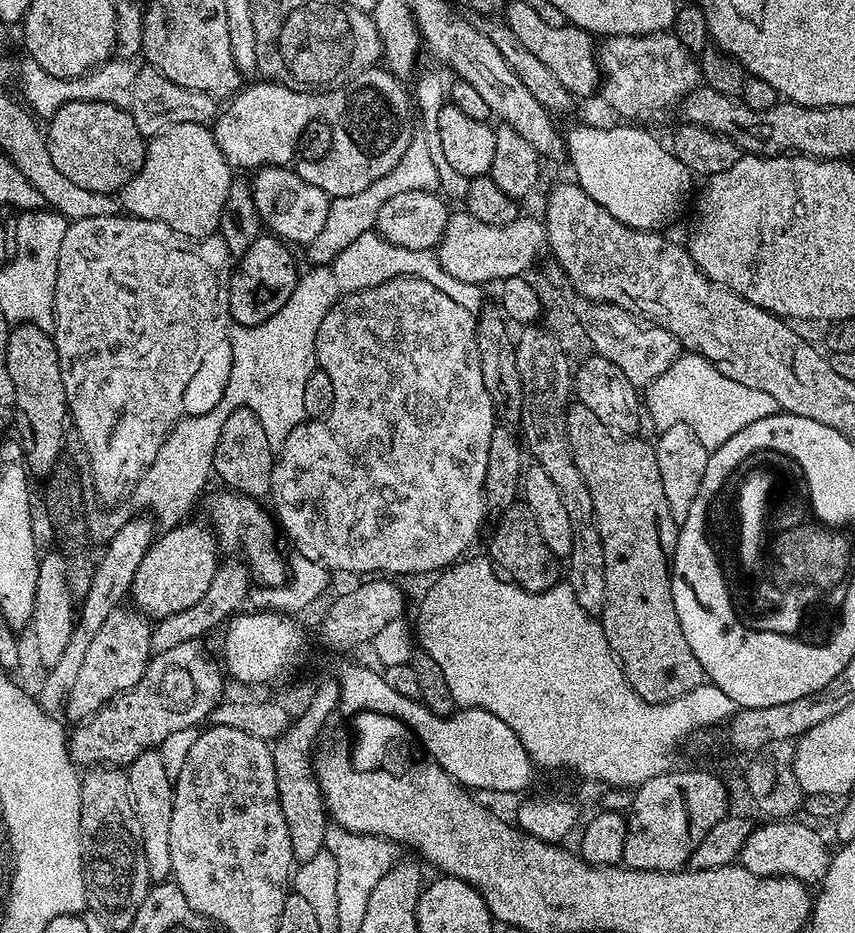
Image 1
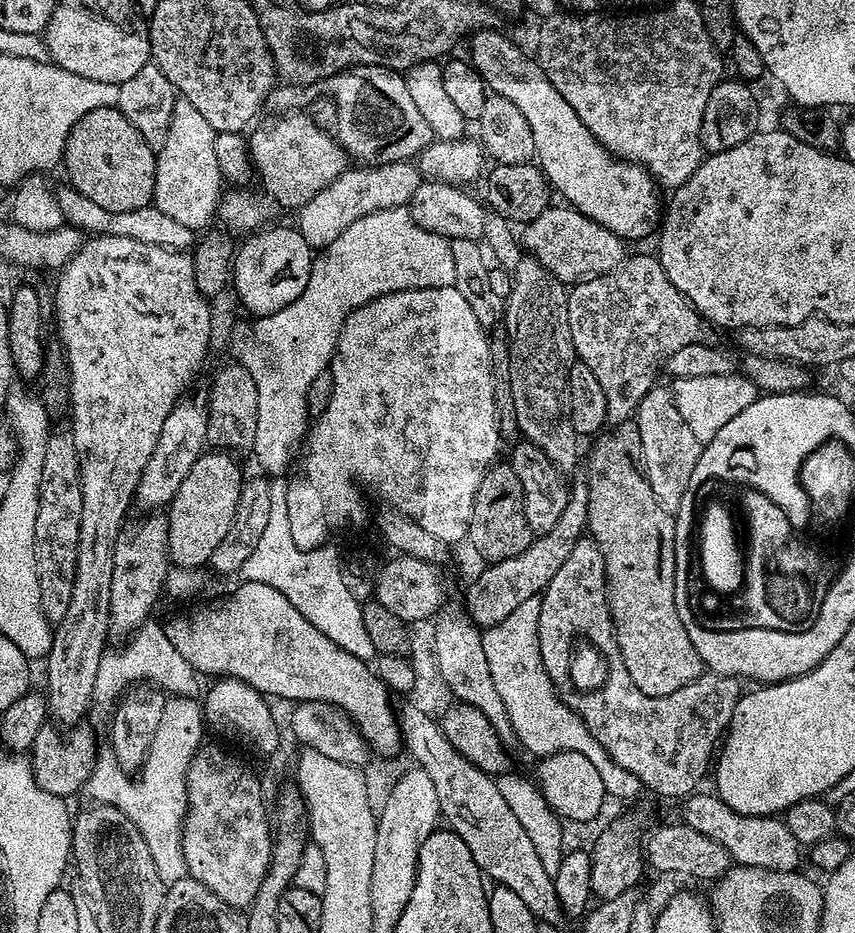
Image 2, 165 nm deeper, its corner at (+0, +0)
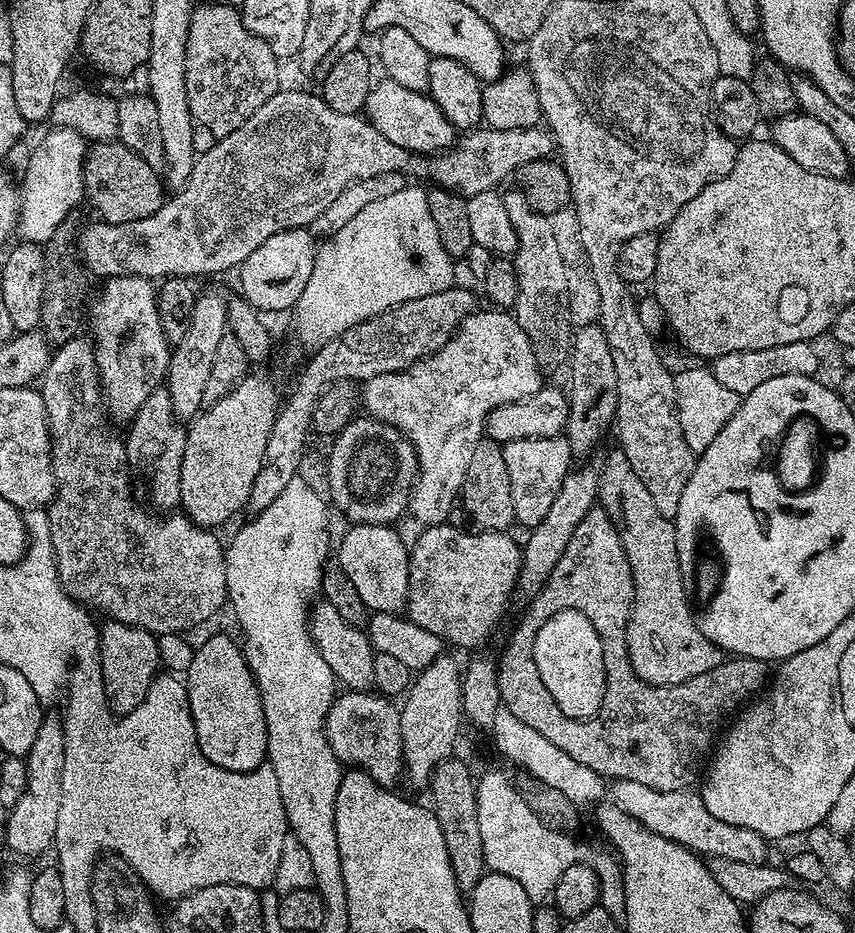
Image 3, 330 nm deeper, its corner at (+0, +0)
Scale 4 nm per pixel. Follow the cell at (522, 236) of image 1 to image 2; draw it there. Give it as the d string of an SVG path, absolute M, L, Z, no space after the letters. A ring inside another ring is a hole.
M550 206L538 214L530 223L523 225L522 244L546 270L554 274L565 286L571 286L589 276L601 276L612 271L626 259L625 241L618 234L612 233L606 226L583 216L574 207Z

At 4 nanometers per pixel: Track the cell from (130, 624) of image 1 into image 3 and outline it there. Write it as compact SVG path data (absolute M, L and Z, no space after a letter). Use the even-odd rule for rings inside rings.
M161 386L142 402L138 414L127 425L126 447L129 461L140 467L144 480L148 483L147 503L153 509L168 514L180 508L180 491L182 490L182 454L186 454L185 425L174 414L167 387Z

